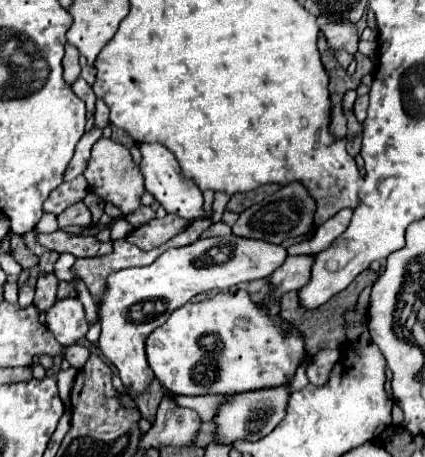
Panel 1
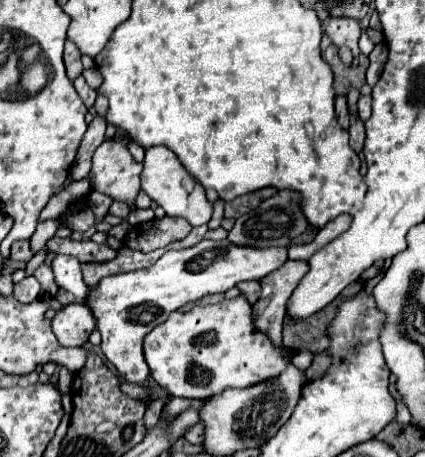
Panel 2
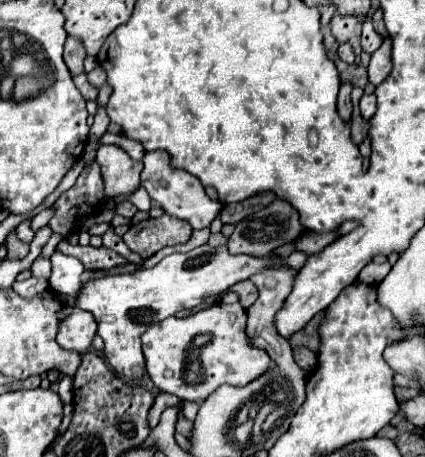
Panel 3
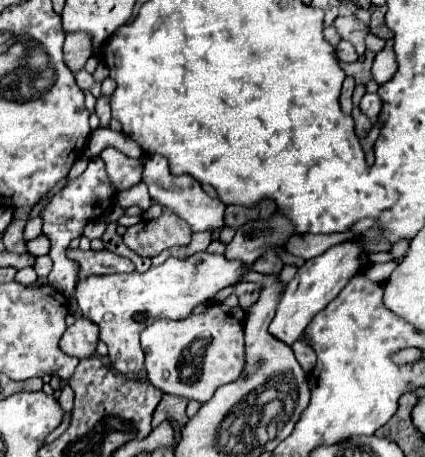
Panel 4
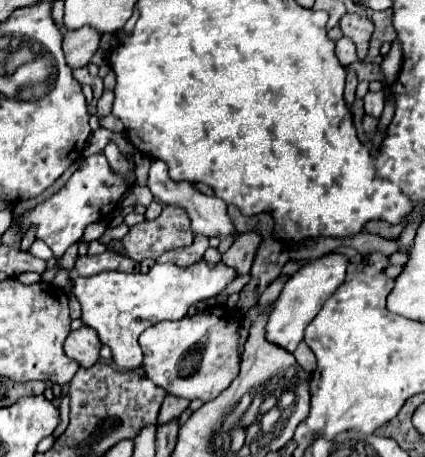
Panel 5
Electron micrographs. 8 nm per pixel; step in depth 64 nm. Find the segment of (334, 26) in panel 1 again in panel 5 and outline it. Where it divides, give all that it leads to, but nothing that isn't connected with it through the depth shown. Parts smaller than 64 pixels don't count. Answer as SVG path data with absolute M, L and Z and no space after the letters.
M346 14L340 20L340 28L342 28L342 34L356 44L358 58L364 60L368 54L368 44L370 44L372 32L374 32L372 20L368 16L360 16L360 14Z

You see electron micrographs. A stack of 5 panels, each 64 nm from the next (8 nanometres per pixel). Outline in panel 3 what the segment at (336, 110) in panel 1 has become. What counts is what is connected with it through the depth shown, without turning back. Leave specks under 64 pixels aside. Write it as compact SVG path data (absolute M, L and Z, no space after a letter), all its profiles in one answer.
M344 82L342 88L340 88L340 94L338 94L338 114L340 114L344 120L350 120L350 114L352 114L350 92L352 92L352 84L350 84L350 82Z

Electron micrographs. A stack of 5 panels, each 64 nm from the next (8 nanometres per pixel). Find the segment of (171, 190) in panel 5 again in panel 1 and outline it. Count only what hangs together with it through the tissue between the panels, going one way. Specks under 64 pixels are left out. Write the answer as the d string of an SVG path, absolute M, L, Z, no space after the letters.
M140 144L140 152L142 152L140 170L144 174L146 192L150 192L168 214L176 214L188 222L206 218L204 198L202 198L200 188L196 188L194 180L188 180L188 178L184 180L182 168L180 168L178 160L172 156L172 152L168 148L164 148L162 144Z

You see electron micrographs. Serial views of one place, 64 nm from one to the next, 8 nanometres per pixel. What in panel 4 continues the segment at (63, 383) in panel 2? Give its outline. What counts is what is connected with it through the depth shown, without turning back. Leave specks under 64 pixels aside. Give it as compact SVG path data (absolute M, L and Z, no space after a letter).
M68 384L65 387L67 388L61 389L61 396L58 401L65 413L71 413L74 404L74 392L71 388L69 388L70 386Z

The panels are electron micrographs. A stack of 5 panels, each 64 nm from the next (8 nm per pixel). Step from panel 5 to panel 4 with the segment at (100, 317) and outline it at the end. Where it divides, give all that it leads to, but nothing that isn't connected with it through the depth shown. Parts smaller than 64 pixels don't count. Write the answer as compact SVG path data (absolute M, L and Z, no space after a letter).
M198 252L190 258L168 258L148 272L104 274L88 276L76 284L76 300L80 312L100 328L100 340L108 346L108 356L120 374L136 374L144 366L144 352L140 348L140 332L160 318L186 318L194 306L212 300L222 288L236 284L238 278L252 270L238 260L226 260L208 252Z

